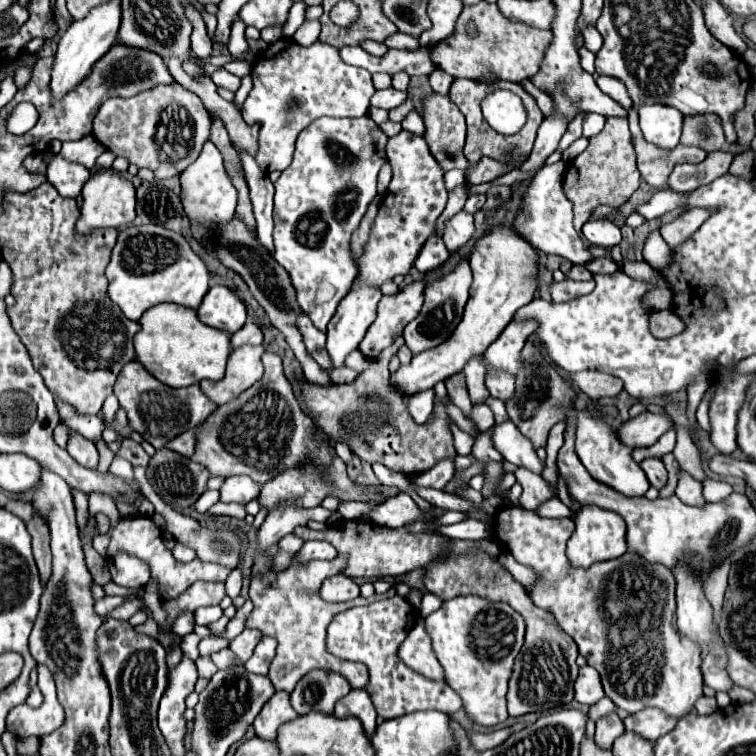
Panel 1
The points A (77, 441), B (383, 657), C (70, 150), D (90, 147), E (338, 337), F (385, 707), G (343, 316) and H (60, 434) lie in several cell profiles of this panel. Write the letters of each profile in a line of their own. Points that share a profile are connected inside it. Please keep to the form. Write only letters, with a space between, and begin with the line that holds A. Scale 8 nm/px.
A
B F
C D
E G
H

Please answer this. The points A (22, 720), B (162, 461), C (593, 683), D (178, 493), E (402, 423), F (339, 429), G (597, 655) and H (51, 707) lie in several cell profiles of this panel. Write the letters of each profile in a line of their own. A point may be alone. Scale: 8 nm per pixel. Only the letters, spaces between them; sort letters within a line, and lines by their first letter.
A H
B D
C
E F
G

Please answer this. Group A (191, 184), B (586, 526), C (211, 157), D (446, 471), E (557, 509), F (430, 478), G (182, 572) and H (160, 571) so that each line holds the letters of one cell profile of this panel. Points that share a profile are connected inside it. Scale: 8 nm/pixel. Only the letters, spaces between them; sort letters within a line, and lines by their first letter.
A C
B
D F
E
G H

